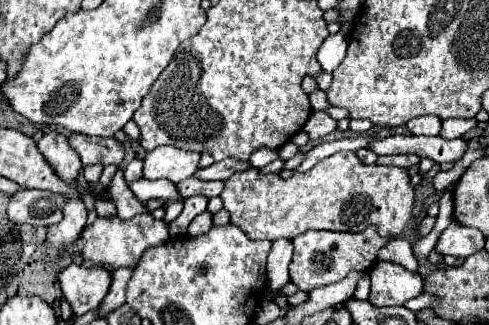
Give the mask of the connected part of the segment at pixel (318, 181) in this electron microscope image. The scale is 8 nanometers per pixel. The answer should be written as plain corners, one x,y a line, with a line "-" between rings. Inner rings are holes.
353,152
333,154
309,172
295,172
287,180
279,174
259,174
259,170
251,166
233,174
221,192
231,222
241,226
251,240
293,240
311,228
361,232
371,224
379,226
381,234
395,238
413,218
413,198
415,190
407,168
367,166

